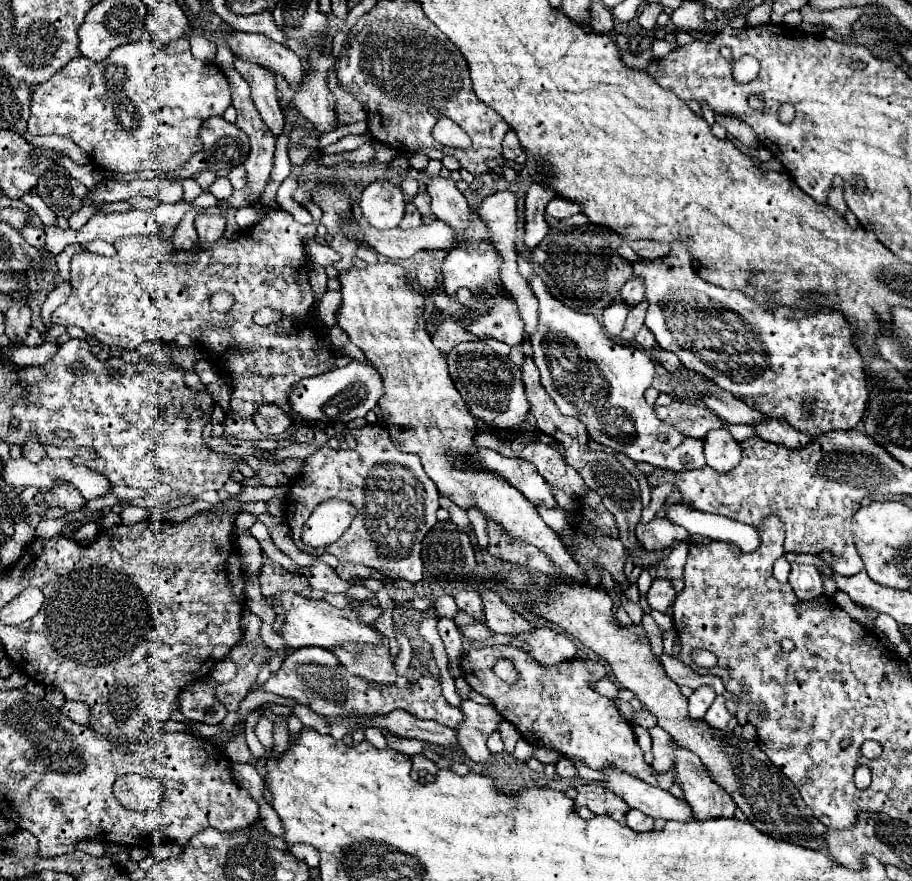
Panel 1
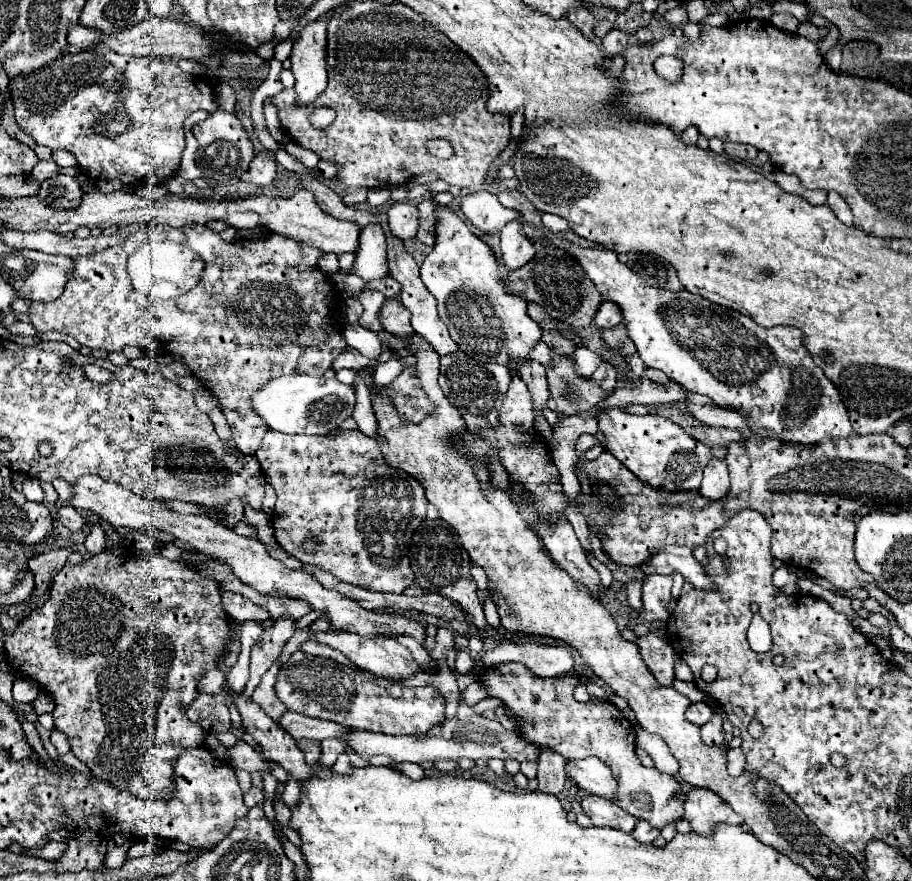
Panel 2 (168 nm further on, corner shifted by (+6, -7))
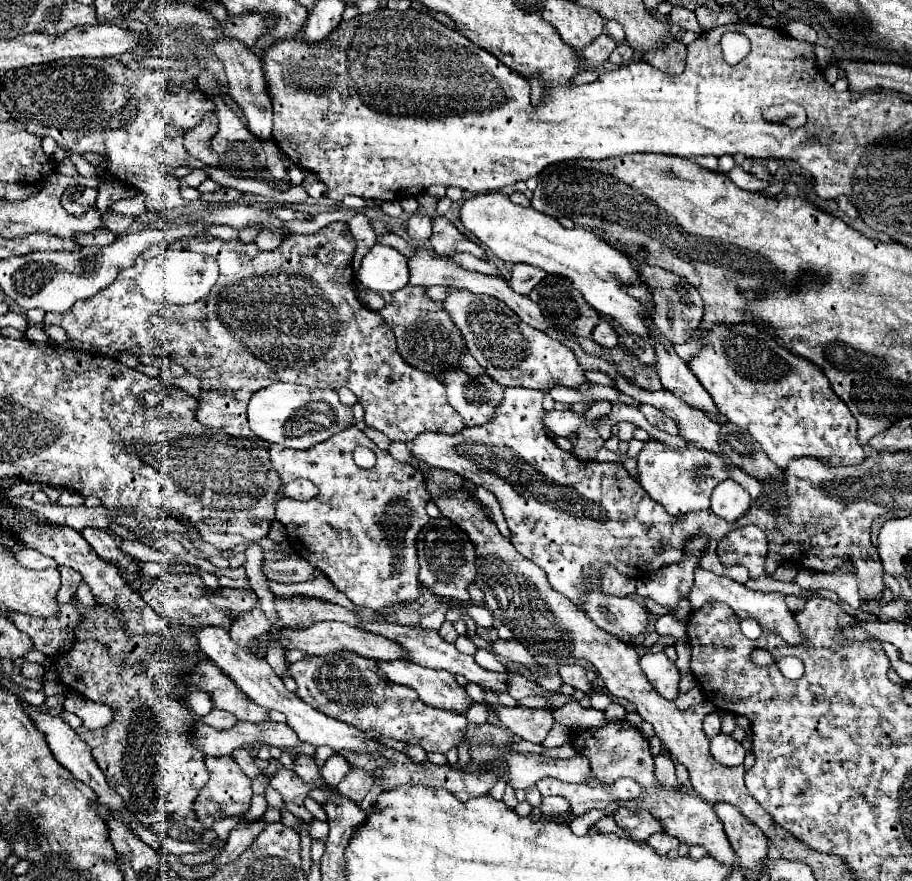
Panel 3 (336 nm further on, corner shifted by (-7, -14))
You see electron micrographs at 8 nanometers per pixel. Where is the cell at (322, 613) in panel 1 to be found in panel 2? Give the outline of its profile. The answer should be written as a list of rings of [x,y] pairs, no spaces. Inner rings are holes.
[[[330,628],[330,630],[316,630],[314,632],[314,638],[316,642],[324,644],[324,646],[330,646],[334,650],[340,650],[350,662],[354,662],[356,666],[376,674],[376,676],[390,676],[390,678],[402,678],[406,674],[414,674],[420,670],[420,666],[412,660],[410,652],[398,644],[394,638],[388,638],[388,636],[358,636],[356,632],[350,632],[350,630],[342,630],[342,628]]]

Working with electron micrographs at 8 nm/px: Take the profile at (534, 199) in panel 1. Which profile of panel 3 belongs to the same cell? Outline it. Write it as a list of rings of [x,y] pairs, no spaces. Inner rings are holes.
[[[517,263],[513,265],[513,275],[509,279],[509,285],[515,293],[519,295],[529,295],[533,291],[533,287],[545,277],[545,271],[539,267],[531,267],[531,265],[523,265]]]

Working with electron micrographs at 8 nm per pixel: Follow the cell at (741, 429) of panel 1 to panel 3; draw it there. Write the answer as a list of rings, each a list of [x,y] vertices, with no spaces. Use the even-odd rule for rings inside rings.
[[[647,441],[643,451],[637,455],[637,463],[639,463],[639,483],[651,495],[651,499],[655,499],[665,507],[669,515],[707,511],[713,489],[727,477],[737,481],[741,487],[745,487],[745,491],[749,491],[751,499],[759,507],[763,507],[763,503],[769,503],[761,483],[755,481],[751,475],[739,471],[737,467],[725,469],[719,457],[707,457],[705,451],[699,451],[697,447],[691,447],[691,445],[681,451],[681,449],[671,449],[659,441]]]

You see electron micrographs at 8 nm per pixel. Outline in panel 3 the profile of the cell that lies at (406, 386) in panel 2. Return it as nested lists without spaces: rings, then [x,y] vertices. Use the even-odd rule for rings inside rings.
[[[335,221],[318,231],[313,235],[289,235],[281,241],[281,245],[273,251],[261,251],[255,243],[241,243],[239,239],[233,239],[233,241],[221,241],[221,239],[215,239],[211,241],[209,239],[209,257],[213,261],[217,261],[217,267],[219,267],[219,275],[217,275],[217,281],[213,285],[201,283],[201,293],[189,301],[183,301],[179,293],[175,293],[173,289],[173,295],[175,297],[149,297],[149,269],[143,271],[143,275],[133,275],[133,267],[129,269],[123,269],[117,279],[105,287],[103,291],[99,291],[95,297],[89,297],[89,299],[83,299],[83,301],[77,301],[69,311],[65,313],[45,313],[45,319],[43,323],[45,325],[59,325],[67,331],[67,337],[69,339],[75,339],[75,341],[81,341],[81,343],[89,343],[93,347],[111,347],[115,351],[121,351],[121,353],[131,353],[135,357],[141,357],[141,355],[155,355],[155,357],[163,357],[163,359],[173,359],[175,363],[183,365],[187,369],[187,373],[195,375],[199,381],[201,381],[201,393],[197,397],[197,409],[195,409],[195,417],[201,425],[205,427],[211,427],[211,429],[219,429],[219,431],[225,431],[229,435],[235,435],[235,437],[249,437],[255,441],[255,437],[251,435],[251,429],[247,427],[247,403],[251,399],[251,395],[271,383],[301,383],[301,385],[307,385],[307,387],[317,387],[317,389],[333,389],[337,391],[339,387],[347,387],[349,391],[353,391],[359,399],[359,403],[363,405],[365,409],[365,423],[367,427],[371,429],[377,429],[381,433],[385,433],[391,441],[401,441],[401,443],[407,443],[411,441],[415,435],[423,433],[423,431],[439,431],[439,433],[445,433],[445,435],[455,435],[459,431],[465,429],[463,425],[463,419],[461,415],[449,405],[447,401],[447,395],[445,395],[445,385],[435,377],[435,375],[427,375],[411,365],[407,365],[401,355],[397,353],[397,347],[395,347],[395,335],[391,331],[391,327],[381,319],[379,313],[371,311],[359,297],[357,293],[357,287],[355,287],[355,281],[353,281],[353,267],[351,267],[351,259],[353,259],[355,251],[355,239],[352,237],[347,223],[343,221]],[[295,295],[295,299],[307,299],[309,297],[309,303],[307,301],[299,301],[295,305],[291,305],[287,299],[291,299]]]

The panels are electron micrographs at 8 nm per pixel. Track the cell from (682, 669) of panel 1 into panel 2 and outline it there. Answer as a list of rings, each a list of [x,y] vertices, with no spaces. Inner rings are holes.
[[[646,634],[636,640],[640,646],[642,658],[646,666],[652,670],[652,674],[658,678],[662,686],[672,686],[674,682],[674,648],[670,648],[670,642],[664,638],[658,638],[656,634]]]

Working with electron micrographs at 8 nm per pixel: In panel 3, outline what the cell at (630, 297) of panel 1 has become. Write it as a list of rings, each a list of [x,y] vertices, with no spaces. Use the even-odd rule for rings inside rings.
[[[601,319],[597,323],[597,327],[591,333],[591,339],[603,347],[615,347],[617,339],[615,339],[615,331],[611,327],[611,323],[607,323],[607,319]]]

